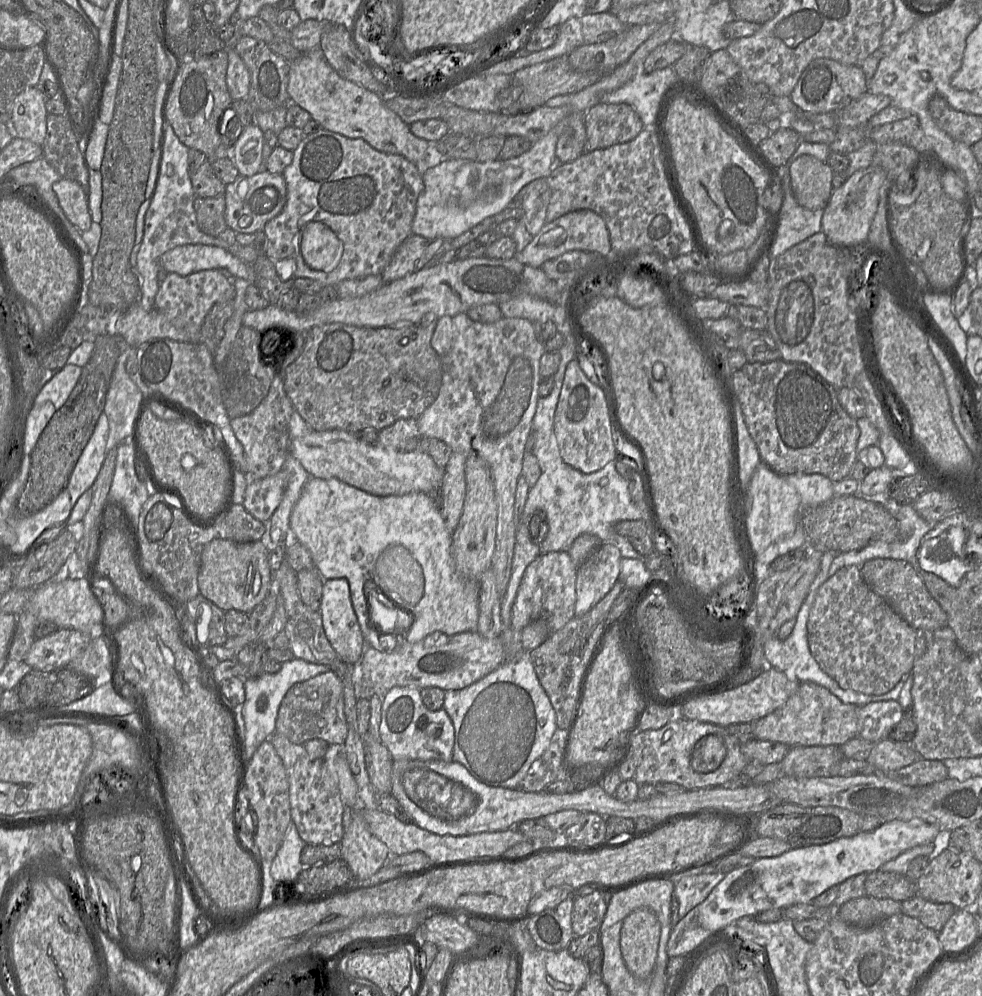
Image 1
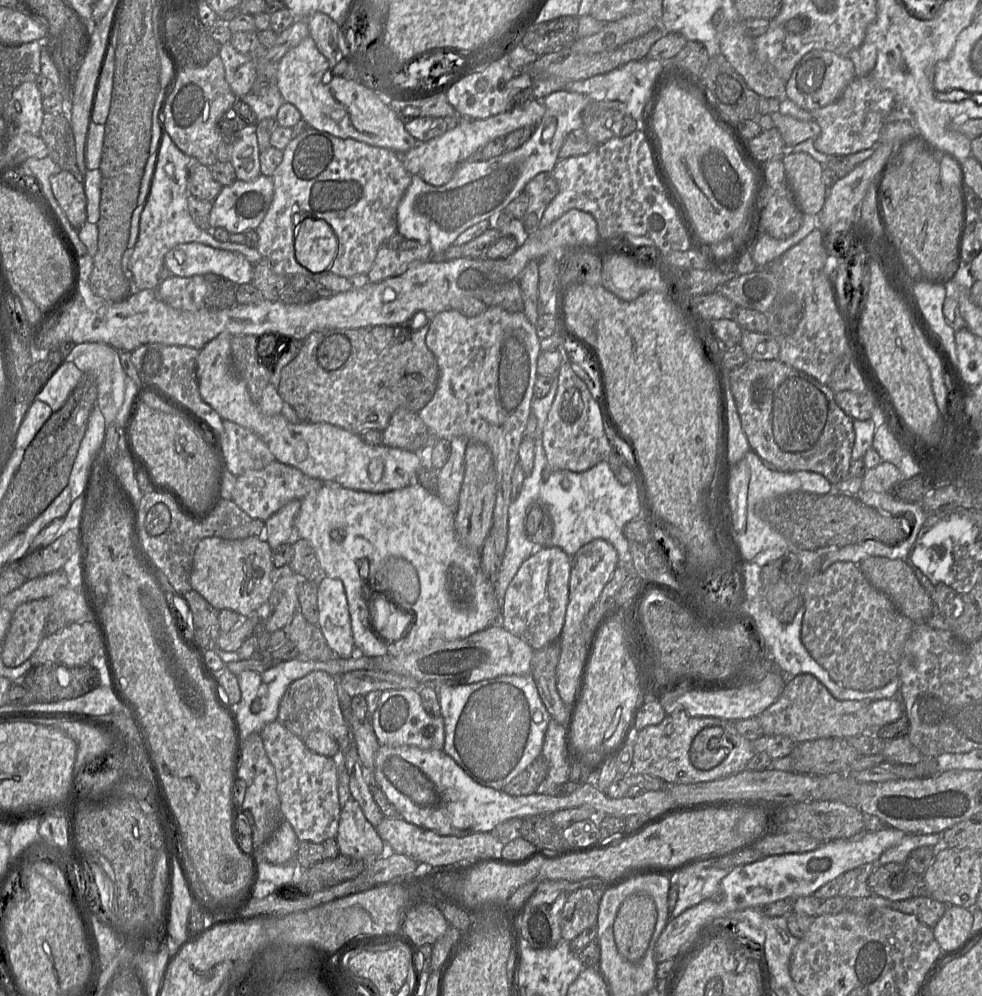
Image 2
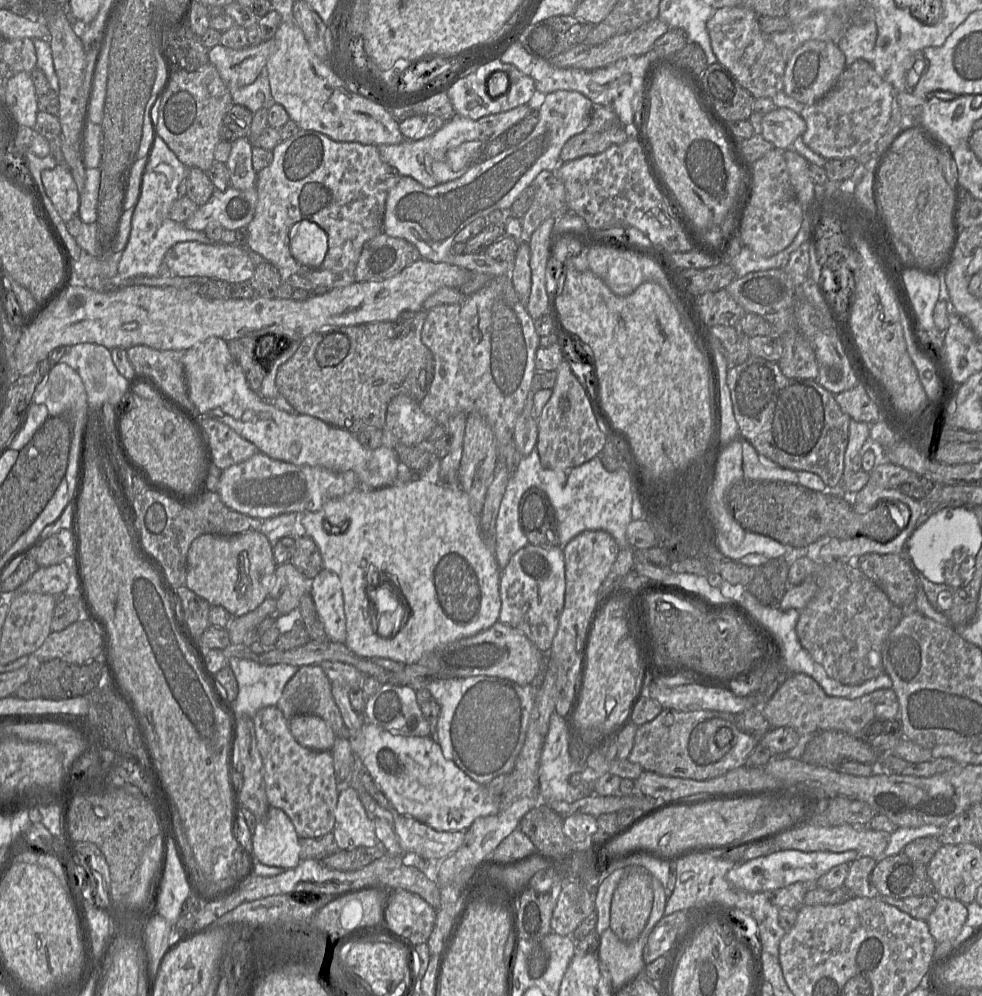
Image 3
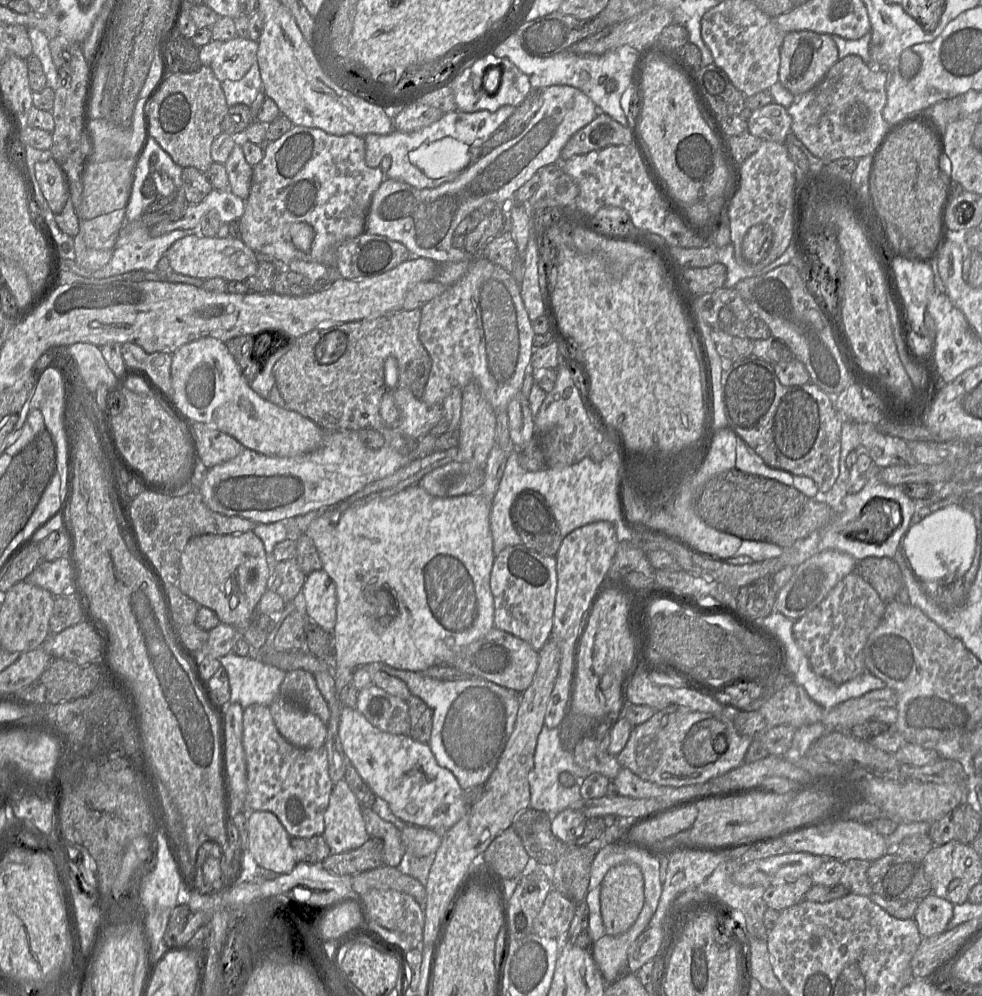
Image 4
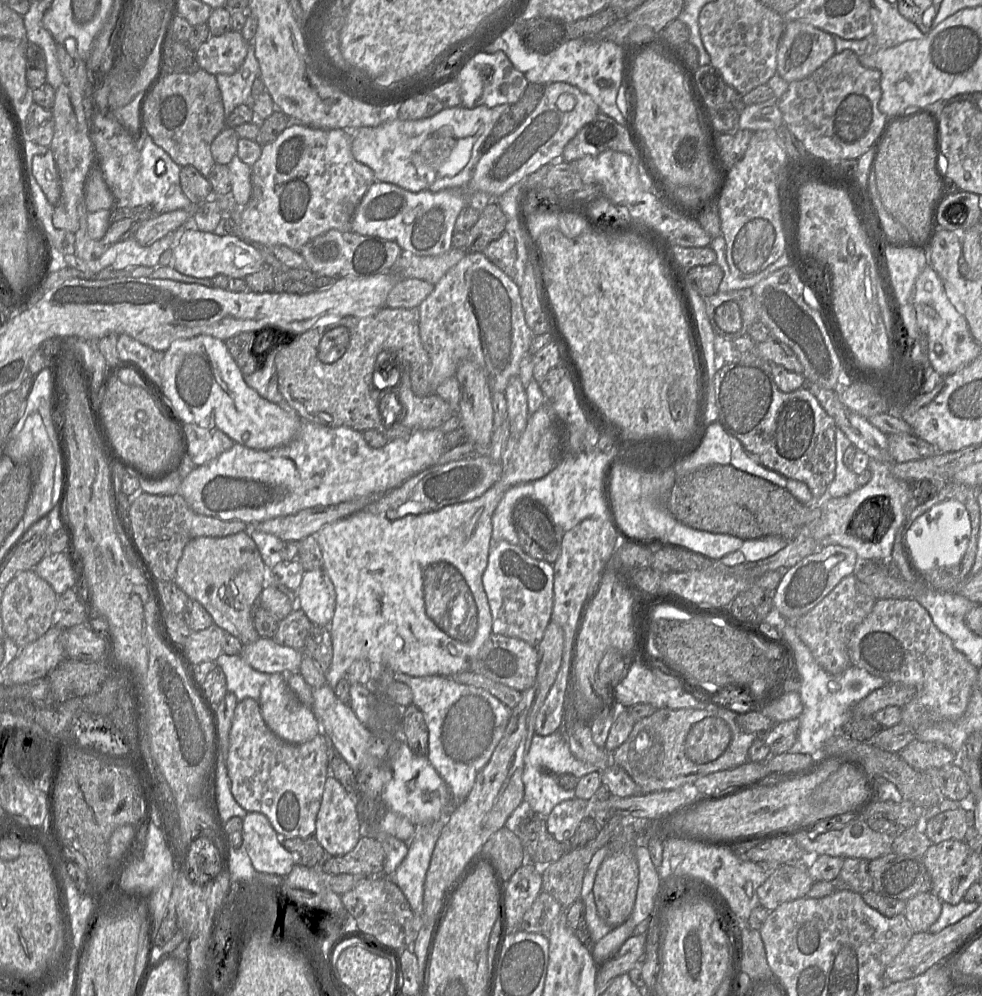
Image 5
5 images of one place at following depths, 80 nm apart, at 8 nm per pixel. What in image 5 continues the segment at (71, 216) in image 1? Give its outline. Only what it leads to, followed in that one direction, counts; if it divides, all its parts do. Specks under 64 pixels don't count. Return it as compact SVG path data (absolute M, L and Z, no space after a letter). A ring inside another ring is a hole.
M49 147L45 154L33 157L32 174L50 204L57 205L61 196L61 184L54 157Z

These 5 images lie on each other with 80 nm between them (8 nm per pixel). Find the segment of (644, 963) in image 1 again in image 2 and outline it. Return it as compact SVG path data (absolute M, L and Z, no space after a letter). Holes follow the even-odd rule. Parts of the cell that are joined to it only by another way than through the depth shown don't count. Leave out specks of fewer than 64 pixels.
M634 893L622 902L614 923L614 940L623 958L639 962L645 955L657 922L657 908L646 893Z

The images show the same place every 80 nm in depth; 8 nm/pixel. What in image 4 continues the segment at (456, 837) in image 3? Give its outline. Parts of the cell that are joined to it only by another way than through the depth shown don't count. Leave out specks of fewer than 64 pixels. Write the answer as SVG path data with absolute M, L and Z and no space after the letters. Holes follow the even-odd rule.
M406 824L398 827L406 852L416 857L435 854L442 842L442 834L432 829Z

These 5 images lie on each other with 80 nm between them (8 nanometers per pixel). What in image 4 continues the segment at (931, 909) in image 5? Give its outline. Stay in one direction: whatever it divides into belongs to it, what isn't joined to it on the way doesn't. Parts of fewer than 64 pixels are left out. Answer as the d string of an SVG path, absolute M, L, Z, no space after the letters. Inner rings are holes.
M934 893L921 899L913 917L921 936L931 937L946 931L953 907L954 904Z

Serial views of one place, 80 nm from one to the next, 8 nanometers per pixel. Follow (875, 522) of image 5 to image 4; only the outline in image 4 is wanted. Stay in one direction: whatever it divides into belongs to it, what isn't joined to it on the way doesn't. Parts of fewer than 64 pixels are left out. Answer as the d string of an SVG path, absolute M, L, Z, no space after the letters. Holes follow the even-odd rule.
M872 498L864 506L862 515L845 526L844 533L862 535L866 541L884 542L899 524L900 506L897 503Z

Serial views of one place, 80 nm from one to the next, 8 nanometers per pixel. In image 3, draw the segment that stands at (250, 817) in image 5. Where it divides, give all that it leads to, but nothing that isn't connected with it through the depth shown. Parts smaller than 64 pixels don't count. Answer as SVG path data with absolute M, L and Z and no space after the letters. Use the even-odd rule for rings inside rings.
M270 807L264 820L256 823L252 854L264 865L293 869L301 862L300 837L287 814Z

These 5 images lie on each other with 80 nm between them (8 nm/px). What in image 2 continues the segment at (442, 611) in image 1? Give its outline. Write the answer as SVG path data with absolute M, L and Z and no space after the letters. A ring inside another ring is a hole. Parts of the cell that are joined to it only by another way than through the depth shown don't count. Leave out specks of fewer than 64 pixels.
M416 481L385 493L369 493L344 488L337 483L324 483L317 492L301 500L294 522L295 537L312 545L323 575L342 581L357 654L398 657L421 650L433 640L463 639L495 622L500 623L494 584L481 569L481 551L461 543L454 520L455 510L446 506L435 491ZM379 591L397 594L395 603L399 607L400 618L389 629L374 625L372 603L380 595Z

